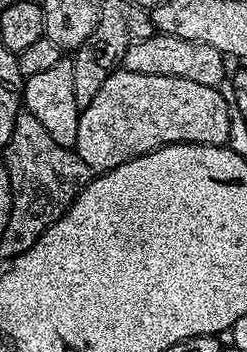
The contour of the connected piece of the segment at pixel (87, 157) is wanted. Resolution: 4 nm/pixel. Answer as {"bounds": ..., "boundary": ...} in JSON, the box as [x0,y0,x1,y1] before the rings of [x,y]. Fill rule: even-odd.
{"bounds":[75,68,231,172],"boundary":[[[118,68],[111,76],[107,76],[107,80],[103,80],[103,88],[99,88],[95,100],[91,100],[91,104],[81,110],[75,152],[81,157],[83,164],[89,166],[90,171],[104,172],[119,168],[119,164],[127,164],[127,160],[135,160],[147,152],[176,142],[224,146],[228,143],[231,132],[231,102],[221,92],[218,87],[195,84],[195,80],[183,80],[179,76],[143,76],[139,72]]]}

